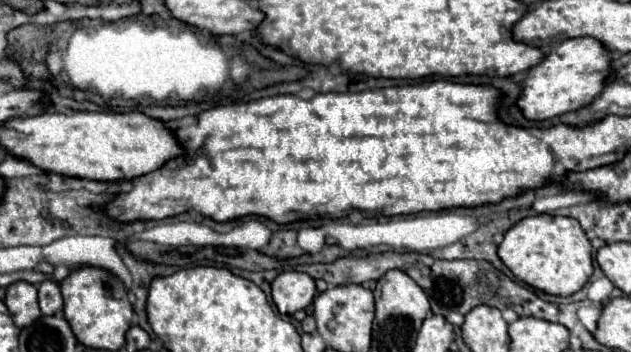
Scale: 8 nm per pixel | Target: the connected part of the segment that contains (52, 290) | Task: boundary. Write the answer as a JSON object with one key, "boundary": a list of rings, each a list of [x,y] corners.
{"boundary":[[[44,280],[38,288],[38,300],[42,314],[56,314],[62,310],[62,294],[60,286],[54,280]]]}

